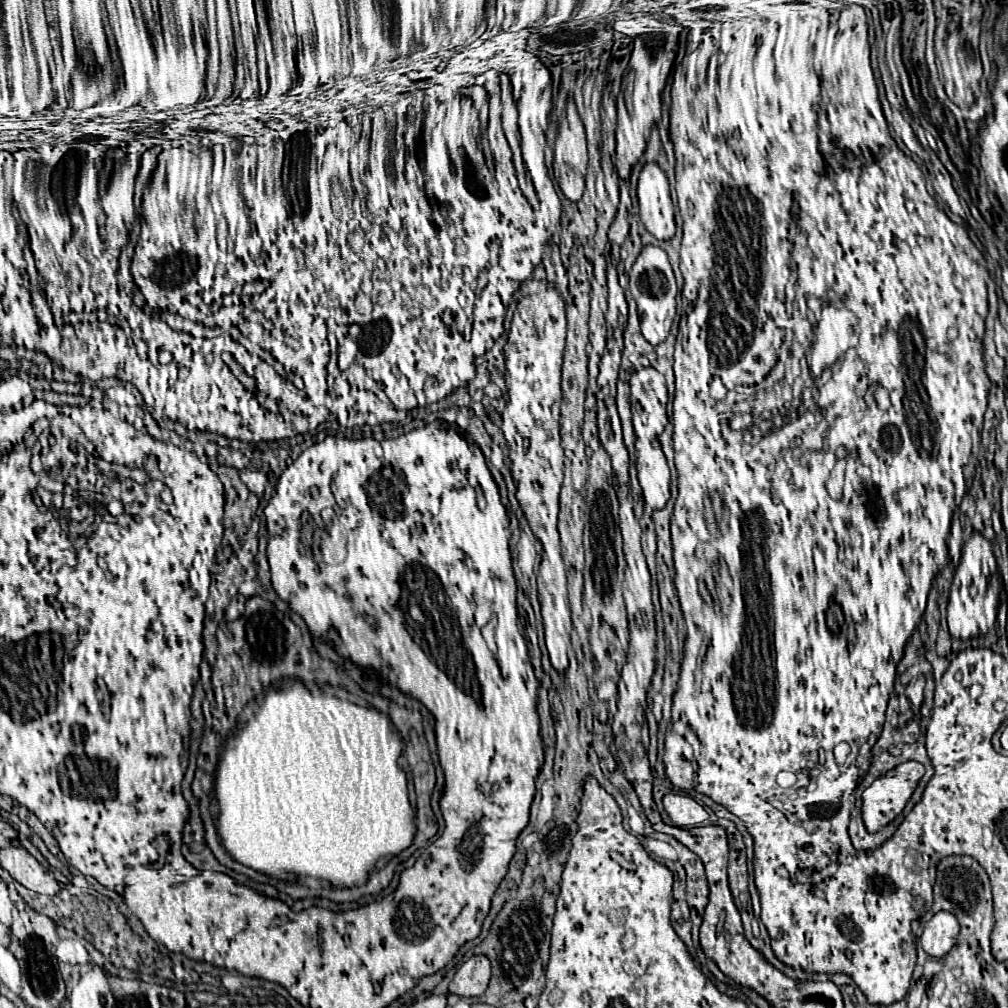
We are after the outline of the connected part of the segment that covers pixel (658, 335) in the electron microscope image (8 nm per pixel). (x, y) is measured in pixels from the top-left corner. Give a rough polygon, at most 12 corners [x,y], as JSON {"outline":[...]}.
{"outline":[[643,247],[629,272],[641,334],[663,342],[677,284],[665,250]]}

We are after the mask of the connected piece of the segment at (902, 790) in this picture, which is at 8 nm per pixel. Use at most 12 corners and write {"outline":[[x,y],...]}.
{"outline":[[911,760],[863,792],[871,834],[903,812],[923,772]]}

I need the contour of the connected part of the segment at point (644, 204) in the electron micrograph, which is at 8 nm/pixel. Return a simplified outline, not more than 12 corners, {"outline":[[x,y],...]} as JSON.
{"outline":[[649,162],[637,186],[641,222],[657,240],[675,234],[665,172]]}

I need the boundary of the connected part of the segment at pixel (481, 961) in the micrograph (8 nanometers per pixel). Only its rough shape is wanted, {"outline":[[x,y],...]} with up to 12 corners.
{"outline":[[471,956],[449,984],[449,992],[473,998],[489,984],[491,962]]}

